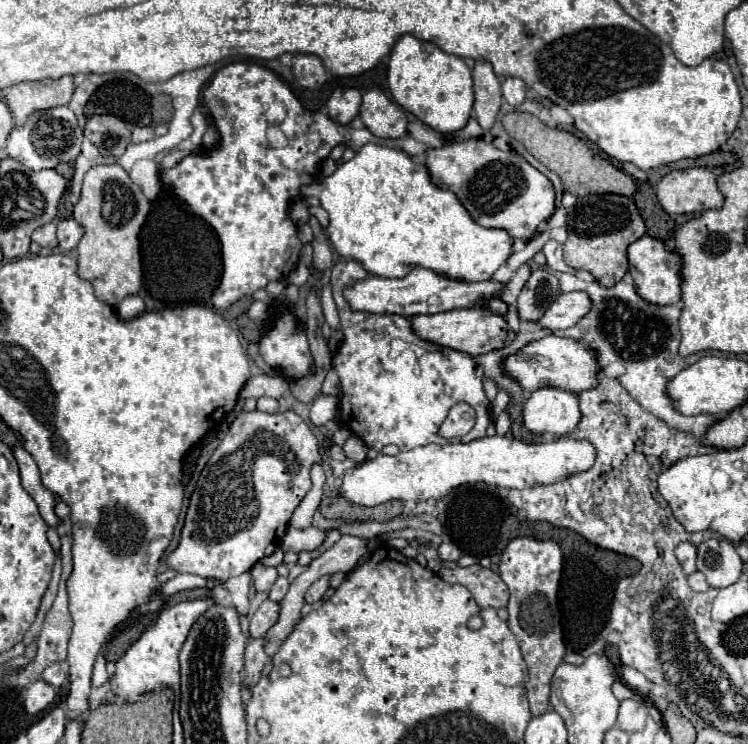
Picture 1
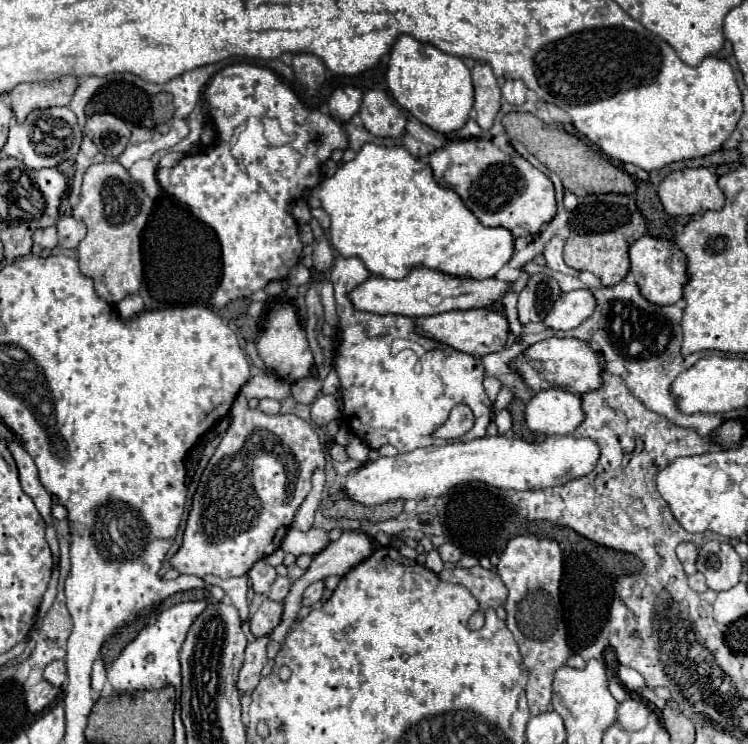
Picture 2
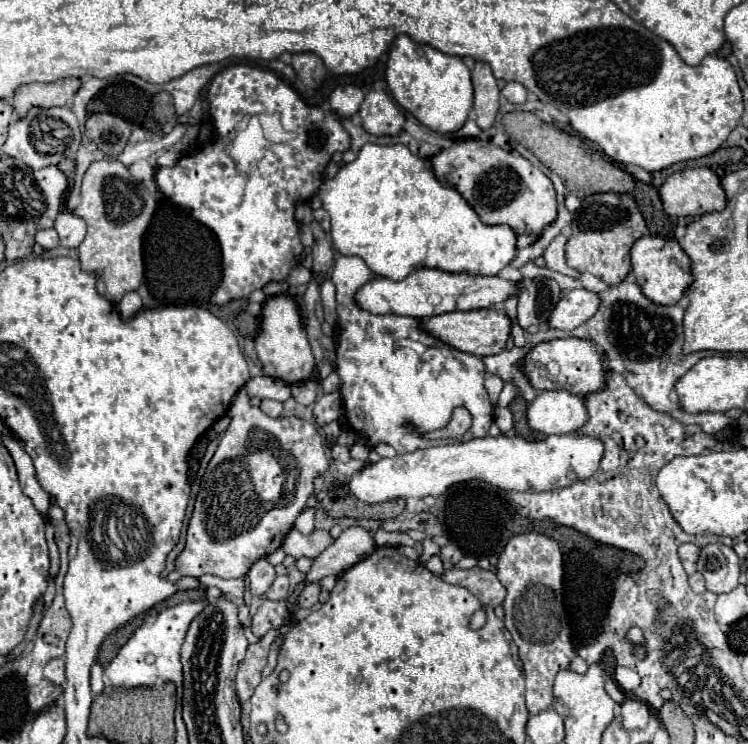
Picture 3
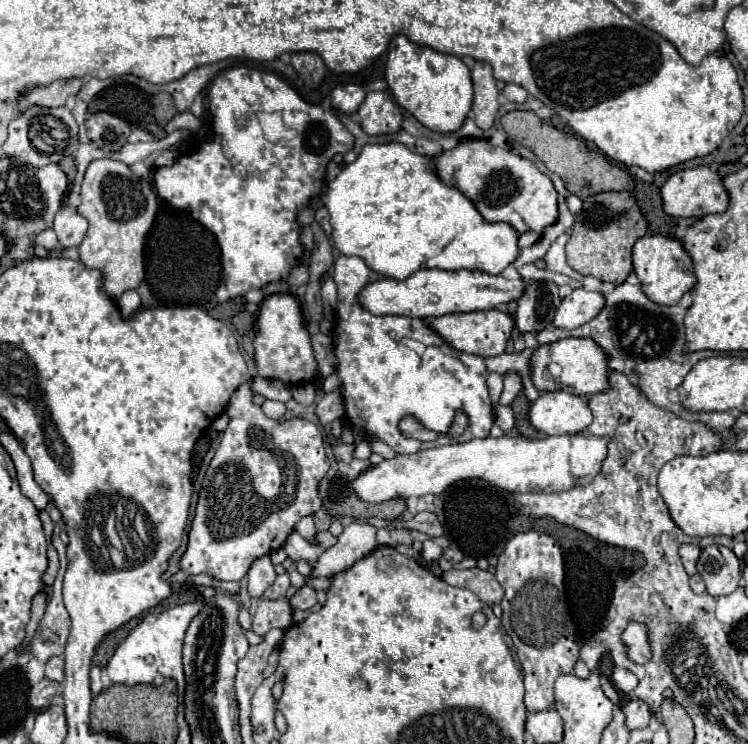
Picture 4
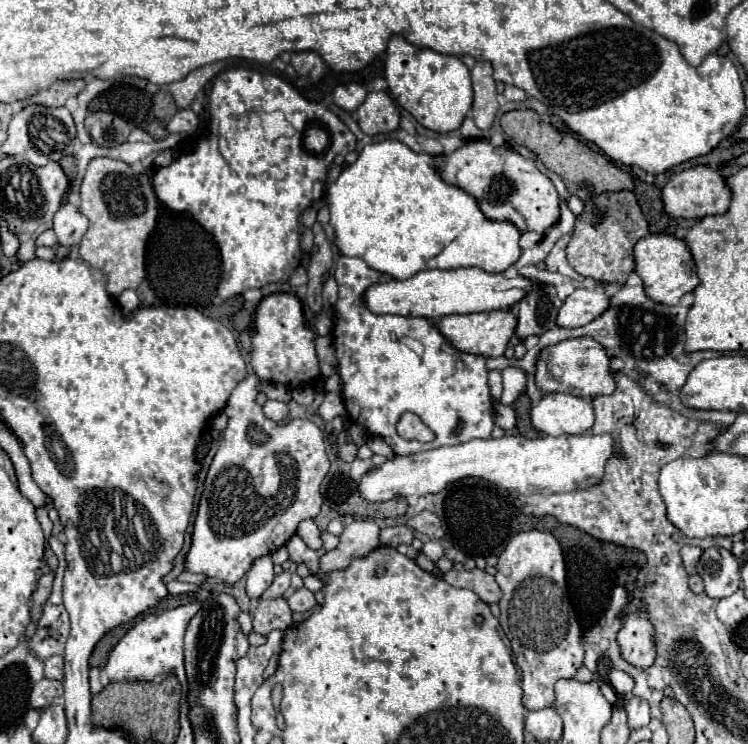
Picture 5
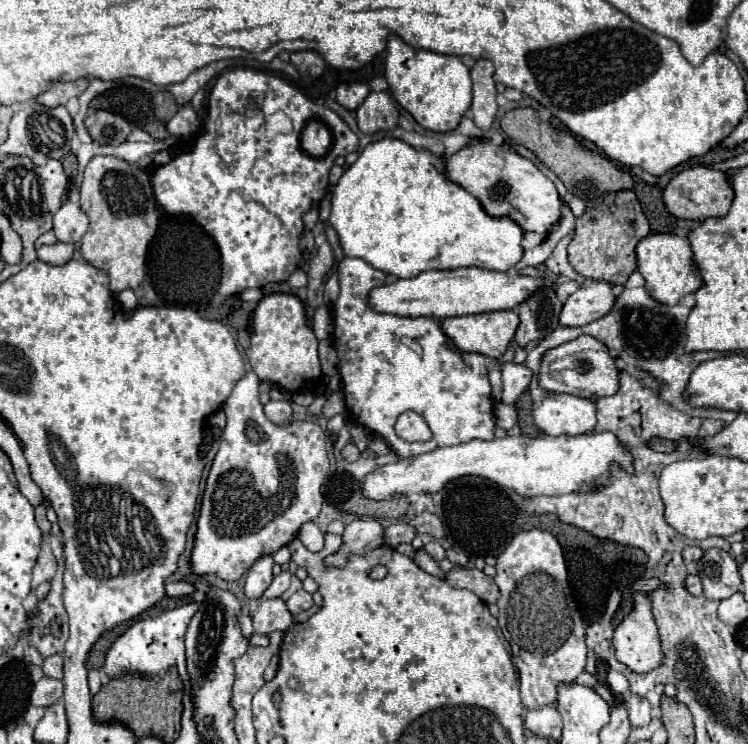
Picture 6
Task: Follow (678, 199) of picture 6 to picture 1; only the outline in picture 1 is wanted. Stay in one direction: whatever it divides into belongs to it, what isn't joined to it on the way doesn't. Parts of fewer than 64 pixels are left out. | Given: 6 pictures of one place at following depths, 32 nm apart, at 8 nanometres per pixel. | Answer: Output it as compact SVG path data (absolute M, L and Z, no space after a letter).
M708 168L668 172L658 182L656 196L668 214L700 214L702 210L720 208L724 204L716 176Z

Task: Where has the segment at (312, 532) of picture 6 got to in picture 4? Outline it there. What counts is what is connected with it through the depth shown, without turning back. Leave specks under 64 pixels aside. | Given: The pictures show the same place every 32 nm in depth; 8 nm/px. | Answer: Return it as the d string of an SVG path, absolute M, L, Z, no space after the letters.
M304 516L298 520L296 530L306 538L306 540L314 540L316 536L316 526L314 526L314 516Z

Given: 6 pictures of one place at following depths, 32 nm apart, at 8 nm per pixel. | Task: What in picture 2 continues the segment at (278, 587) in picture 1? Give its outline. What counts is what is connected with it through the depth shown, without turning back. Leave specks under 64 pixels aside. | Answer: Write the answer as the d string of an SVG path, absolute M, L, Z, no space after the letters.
M278 576L276 582L272 584L270 592L268 592L268 598L270 600L276 600L276 602L282 602L286 598L288 590L290 590L290 580L286 576Z

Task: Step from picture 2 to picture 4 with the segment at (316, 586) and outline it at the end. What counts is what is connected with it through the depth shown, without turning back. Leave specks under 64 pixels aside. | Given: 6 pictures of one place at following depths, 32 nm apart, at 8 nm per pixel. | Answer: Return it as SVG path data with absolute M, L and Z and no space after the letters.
M304 586L300 588L292 598L290 598L290 606L294 610L310 610L316 604L316 590L312 586Z

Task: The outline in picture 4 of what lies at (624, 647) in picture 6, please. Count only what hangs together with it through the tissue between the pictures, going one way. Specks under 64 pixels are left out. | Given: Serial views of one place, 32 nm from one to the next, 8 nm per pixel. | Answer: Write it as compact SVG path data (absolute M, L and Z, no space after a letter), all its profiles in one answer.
M630 622L630 626L624 630L622 634L624 644L628 646L628 656L638 662L644 664L650 660L650 644L648 644L648 628L644 624L636 624Z

